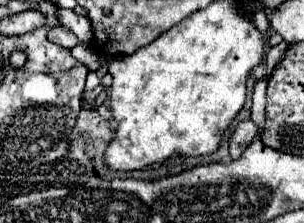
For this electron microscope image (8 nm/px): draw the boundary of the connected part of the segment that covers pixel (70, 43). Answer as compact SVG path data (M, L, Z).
M61 26L51 28L51 30L47 32L47 40L53 42L53 44L57 44L57 46L63 46L63 48L73 48L75 44L79 44L77 36L75 36L73 32L61 28Z

